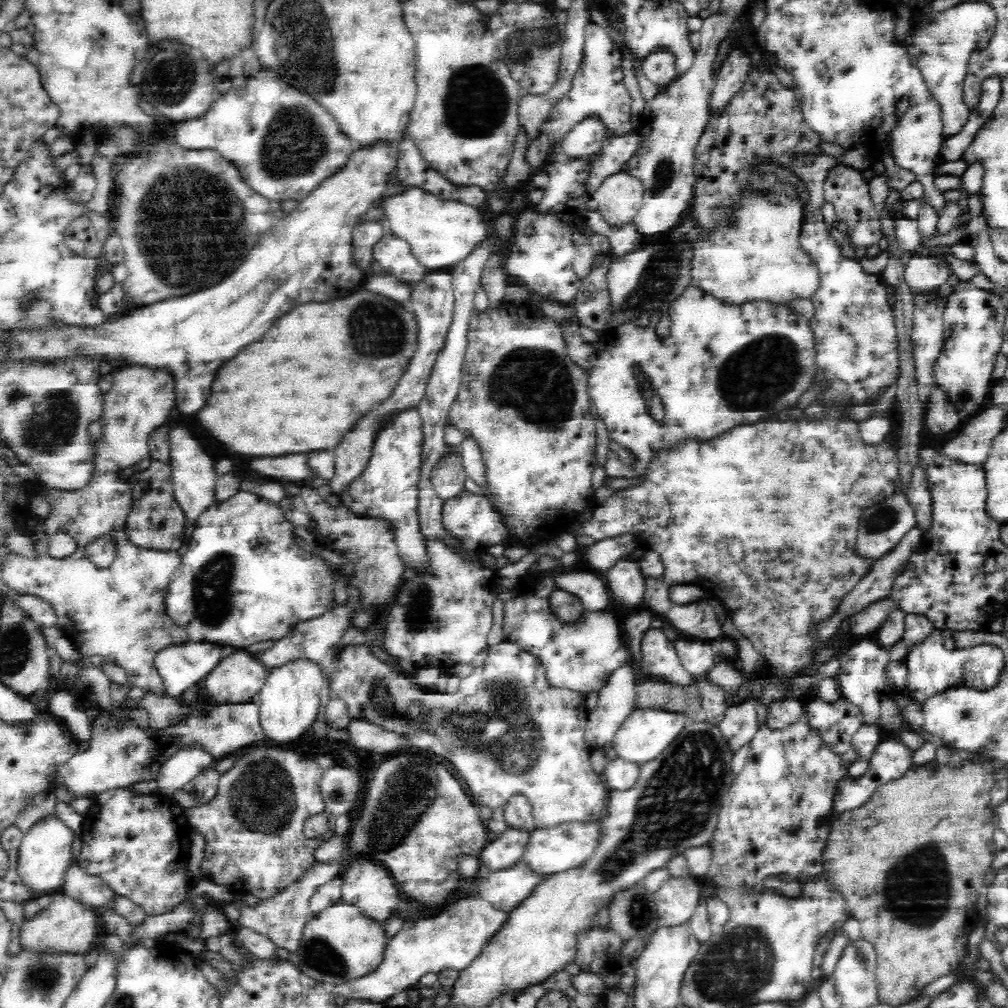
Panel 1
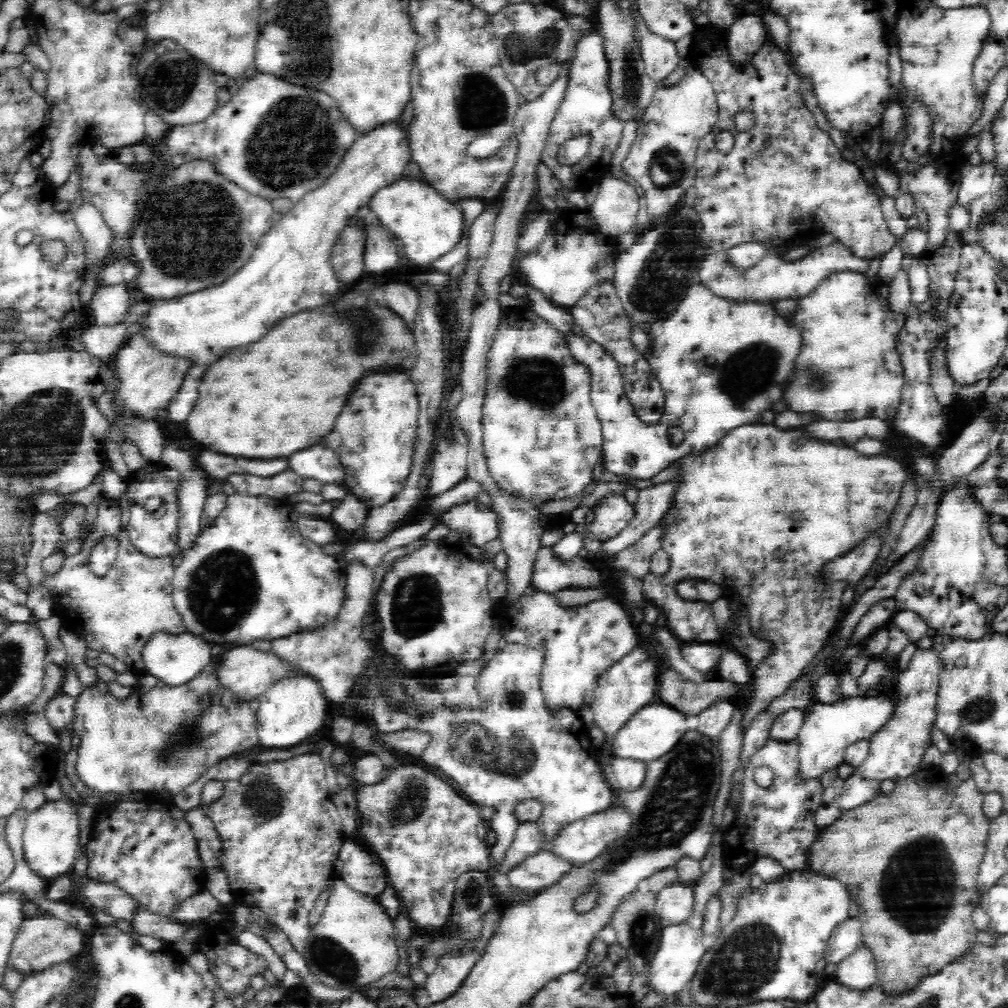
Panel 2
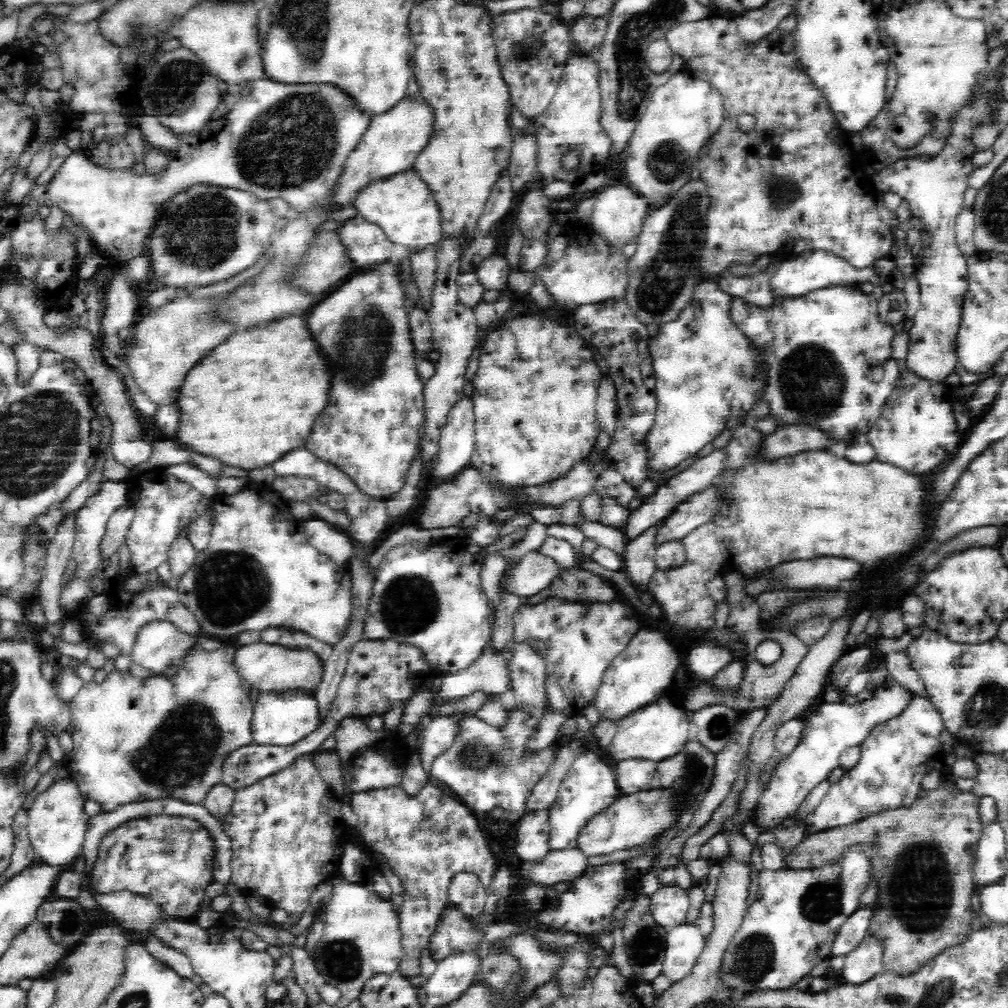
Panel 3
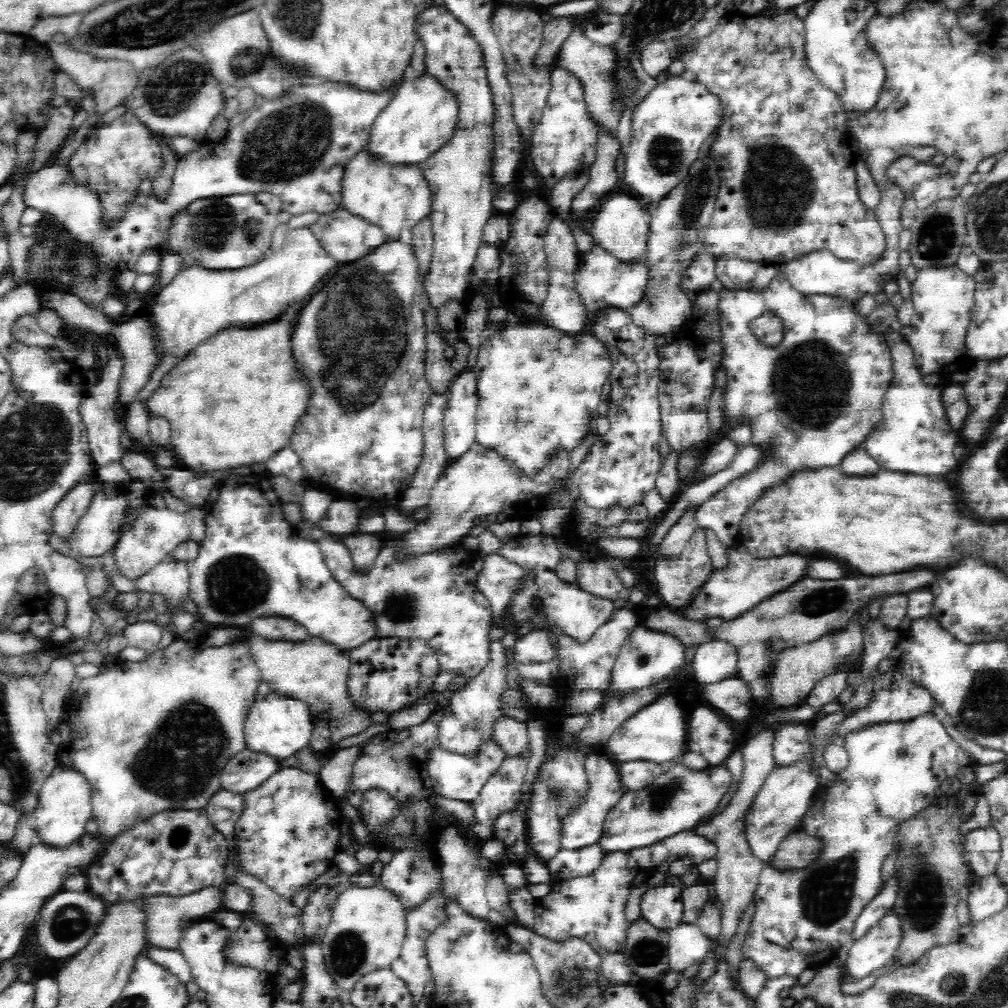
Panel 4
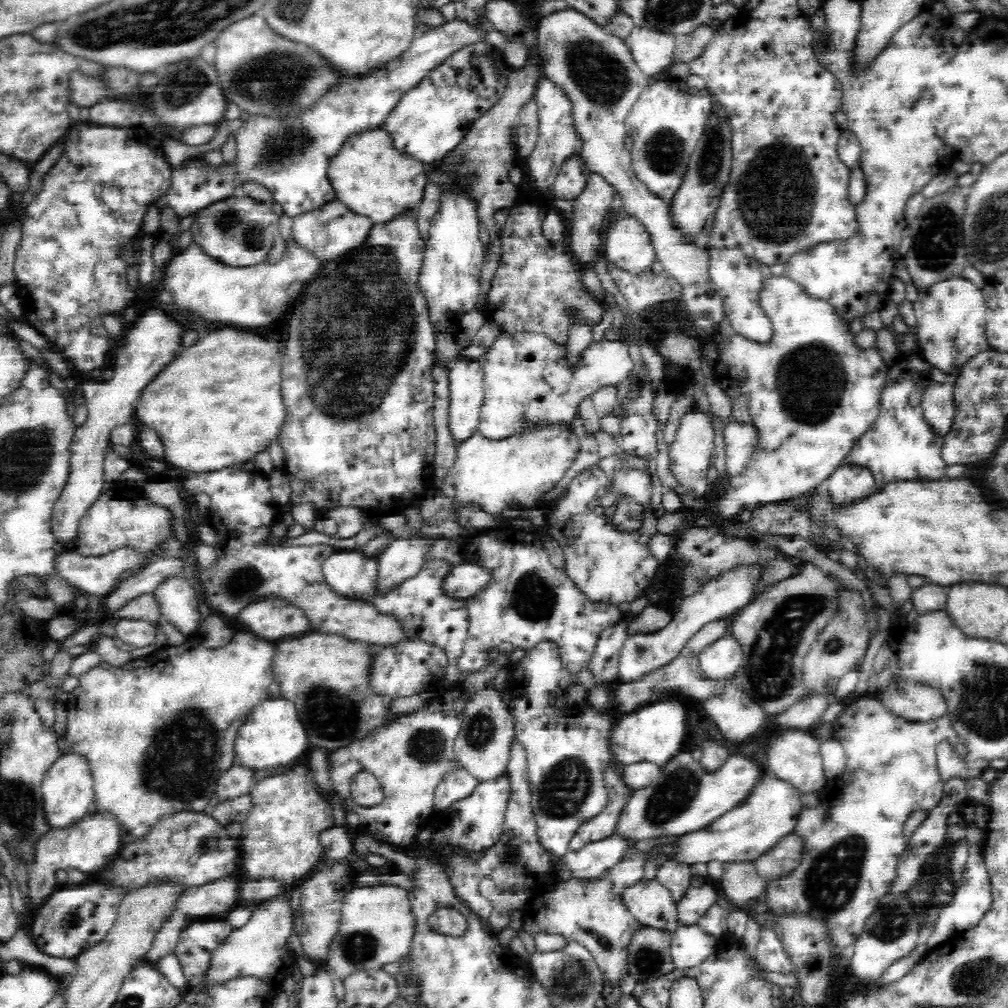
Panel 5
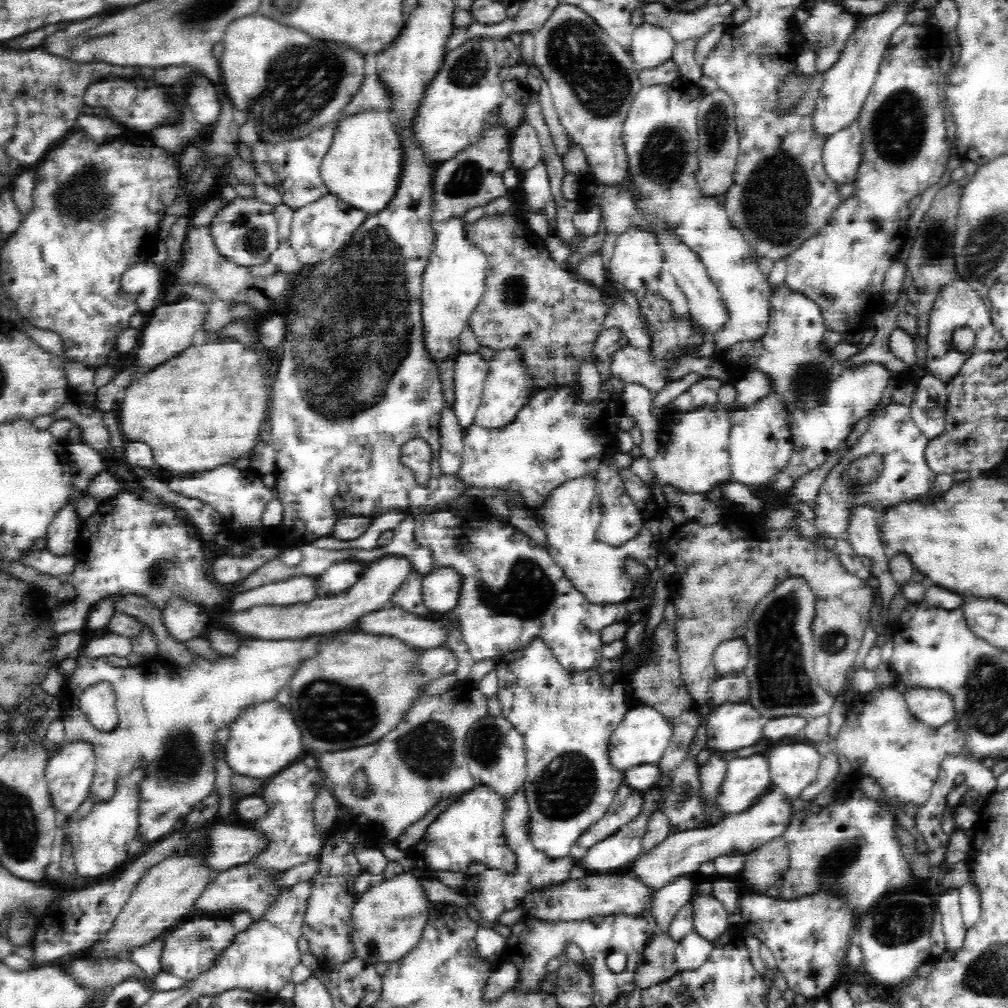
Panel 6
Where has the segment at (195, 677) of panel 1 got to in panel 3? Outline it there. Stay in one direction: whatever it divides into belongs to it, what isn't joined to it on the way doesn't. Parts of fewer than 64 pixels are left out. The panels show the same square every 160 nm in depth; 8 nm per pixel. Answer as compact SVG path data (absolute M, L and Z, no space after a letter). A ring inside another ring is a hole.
M154 621L140 628L132 659L136 665L162 677L170 668L182 669L191 651L199 647L198 637L180 632L170 622Z

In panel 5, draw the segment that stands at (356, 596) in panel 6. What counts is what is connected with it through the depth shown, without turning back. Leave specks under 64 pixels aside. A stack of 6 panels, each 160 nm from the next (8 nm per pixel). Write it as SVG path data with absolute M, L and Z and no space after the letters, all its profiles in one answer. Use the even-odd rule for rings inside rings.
M422 535L396 537L376 557L380 561L380 585L384 588L394 587L413 577L425 562L424 556L434 546L434 540Z

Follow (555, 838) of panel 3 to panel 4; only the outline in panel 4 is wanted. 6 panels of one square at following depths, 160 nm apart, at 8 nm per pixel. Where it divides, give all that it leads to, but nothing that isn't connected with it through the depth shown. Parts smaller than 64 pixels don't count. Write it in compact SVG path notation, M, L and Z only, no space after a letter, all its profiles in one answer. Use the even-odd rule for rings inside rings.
M588 752L581 766L584 769L588 788L586 788L586 796L577 805L574 805L561 820L559 841L561 847L565 849L584 848L597 844L604 817L626 792L625 788L621 786L620 775L616 771L616 766L603 752Z

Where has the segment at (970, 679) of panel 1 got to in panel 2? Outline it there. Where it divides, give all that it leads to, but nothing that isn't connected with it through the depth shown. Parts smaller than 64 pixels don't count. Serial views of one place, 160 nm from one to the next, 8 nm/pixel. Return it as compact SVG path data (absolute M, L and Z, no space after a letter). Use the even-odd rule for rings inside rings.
M918 648L908 662L908 668L897 674L894 682L896 689L895 711L890 721L872 738L869 738L870 748L867 759L860 766L854 767L852 776L847 780L836 778L833 786L825 790L820 808L814 816L816 827L821 829L836 822L846 811L858 808L861 804L880 796L881 784L885 780L902 782L919 768L921 754L932 745L930 730L935 727L936 703L941 686L940 676L945 670L941 654L934 649Z

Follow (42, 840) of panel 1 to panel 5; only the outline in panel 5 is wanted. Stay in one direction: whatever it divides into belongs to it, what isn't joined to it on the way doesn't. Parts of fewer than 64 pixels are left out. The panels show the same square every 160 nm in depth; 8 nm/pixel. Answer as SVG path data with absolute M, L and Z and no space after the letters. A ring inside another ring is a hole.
M75 754L62 755L46 772L41 785L43 817L51 830L64 830L78 824L88 815L88 808L95 800L93 778L88 763Z

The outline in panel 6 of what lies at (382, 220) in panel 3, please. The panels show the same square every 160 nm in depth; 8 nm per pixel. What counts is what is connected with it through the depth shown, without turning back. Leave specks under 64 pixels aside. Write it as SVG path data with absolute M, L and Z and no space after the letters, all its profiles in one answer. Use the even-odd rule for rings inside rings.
M362 112L338 124L320 173L329 194L367 215L383 212L396 197L403 174L404 145L392 129L388 113Z

